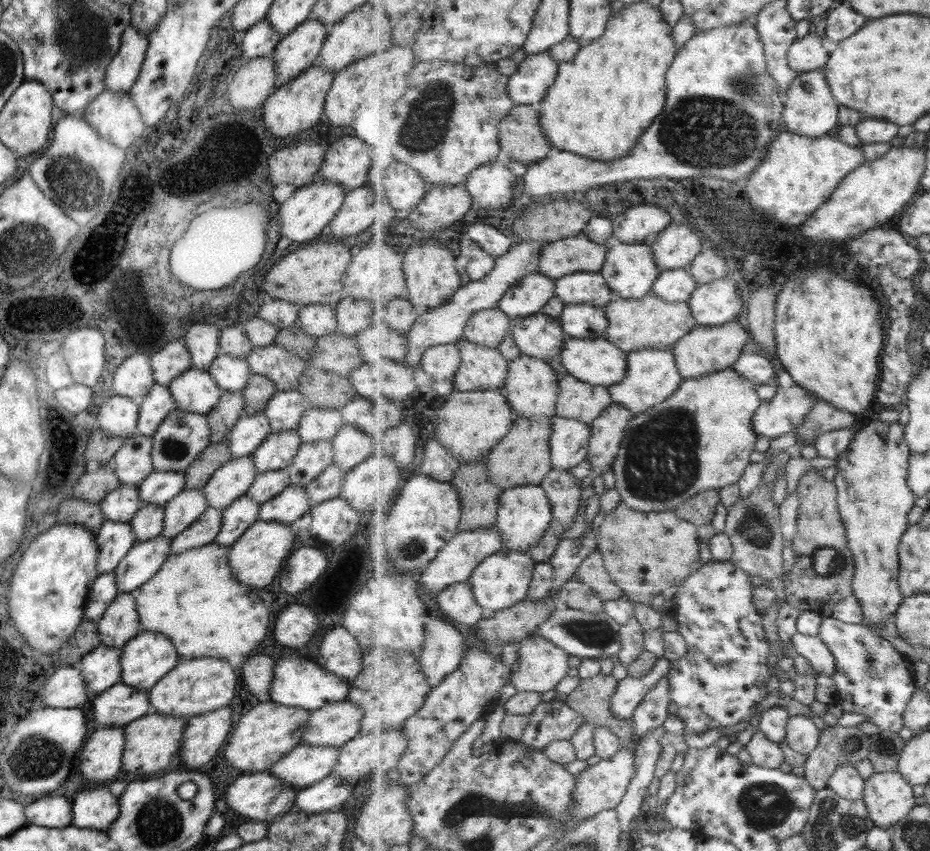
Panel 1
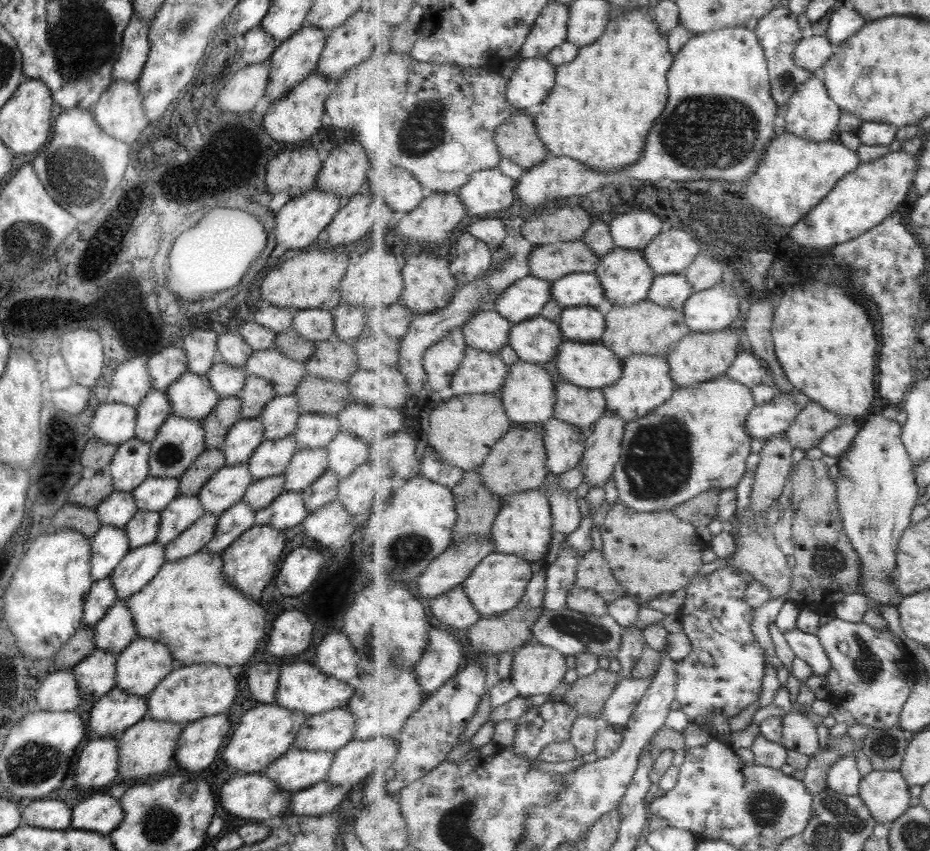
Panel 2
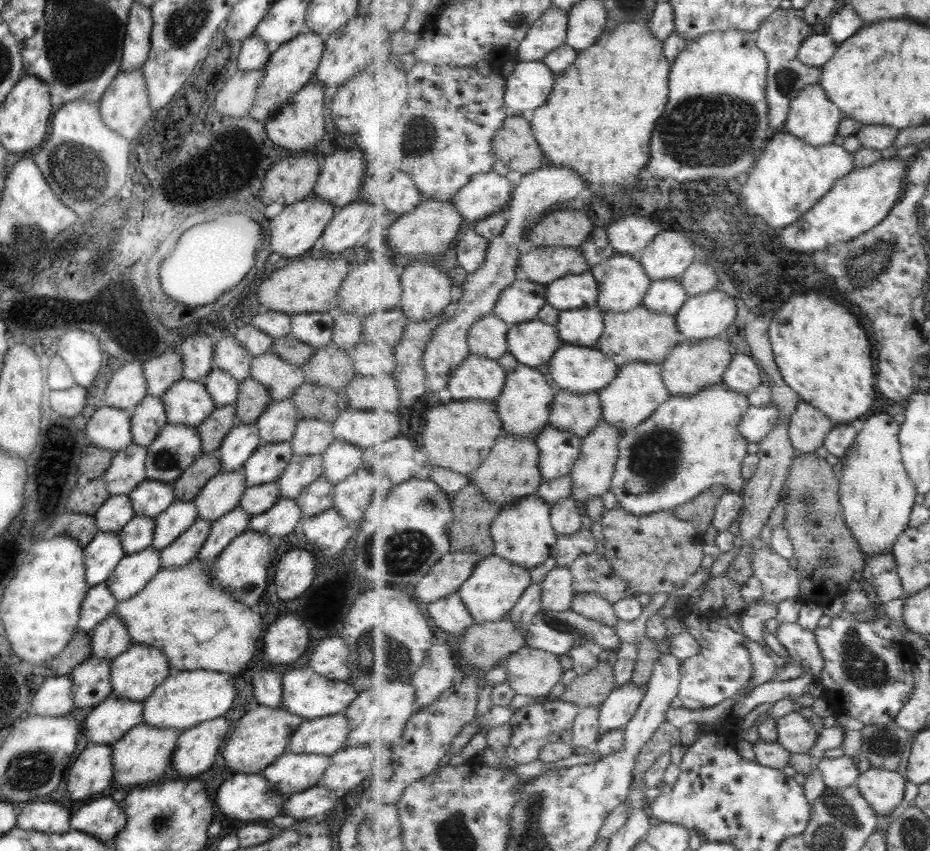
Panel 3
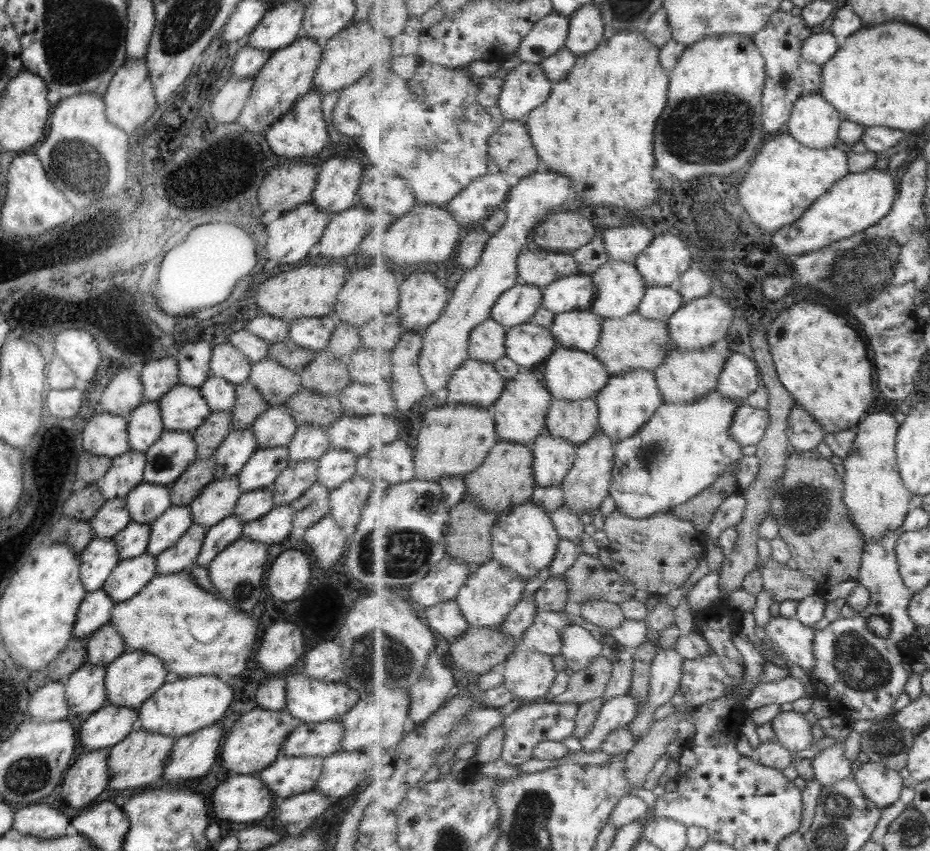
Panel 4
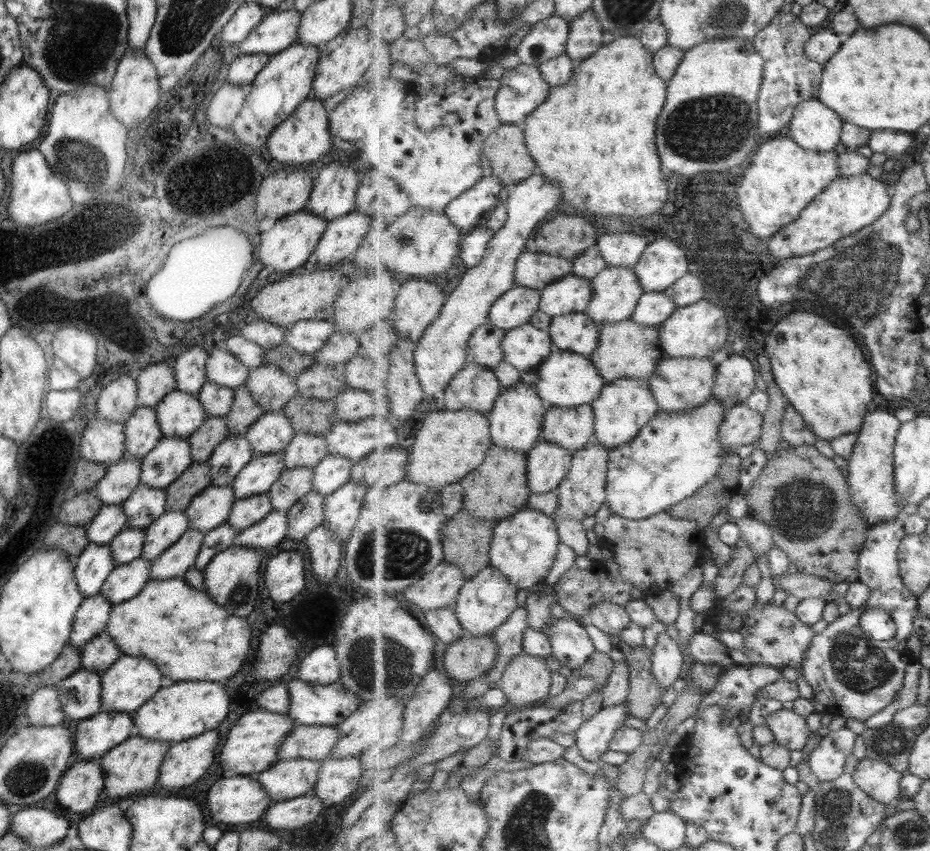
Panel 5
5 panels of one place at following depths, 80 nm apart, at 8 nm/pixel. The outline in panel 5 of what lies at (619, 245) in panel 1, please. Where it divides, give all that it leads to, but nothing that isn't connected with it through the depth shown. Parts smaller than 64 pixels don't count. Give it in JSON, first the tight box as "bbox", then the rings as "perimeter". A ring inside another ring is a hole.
{"bbox":[587,265,644,324],"perimeter":[[[607,265],[592,282],[592,301],[587,313],[597,324],[631,319],[644,288],[634,269]]]}

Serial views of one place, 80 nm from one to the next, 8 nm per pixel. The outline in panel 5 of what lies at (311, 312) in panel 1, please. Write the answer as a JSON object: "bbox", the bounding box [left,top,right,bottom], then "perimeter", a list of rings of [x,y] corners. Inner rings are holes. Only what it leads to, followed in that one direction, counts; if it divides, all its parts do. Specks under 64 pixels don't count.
{"bbox":[284,320,334,355],"perimeter":[[[302,320],[285,328],[284,343],[297,352],[313,355],[334,331],[333,322],[328,320]]]}

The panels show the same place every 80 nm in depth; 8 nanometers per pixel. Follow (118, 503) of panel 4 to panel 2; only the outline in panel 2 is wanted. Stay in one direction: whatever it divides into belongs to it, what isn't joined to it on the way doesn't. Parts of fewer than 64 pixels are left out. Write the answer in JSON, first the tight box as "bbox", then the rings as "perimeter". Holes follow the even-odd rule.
{"bbox":[94,492,138,528],"perimeter":[[[111,492],[94,508],[101,525],[123,528],[138,511],[131,492]]]}

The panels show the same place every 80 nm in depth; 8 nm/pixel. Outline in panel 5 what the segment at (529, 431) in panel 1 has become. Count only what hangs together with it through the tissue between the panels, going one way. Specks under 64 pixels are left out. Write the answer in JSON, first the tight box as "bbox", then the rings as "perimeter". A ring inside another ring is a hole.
{"bbox":[459,448,532,521],"perimeter":[[[492,448],[483,464],[459,482],[465,492],[464,509],[478,519],[499,521],[511,517],[524,509],[532,497],[528,482],[527,453],[509,448]]]}

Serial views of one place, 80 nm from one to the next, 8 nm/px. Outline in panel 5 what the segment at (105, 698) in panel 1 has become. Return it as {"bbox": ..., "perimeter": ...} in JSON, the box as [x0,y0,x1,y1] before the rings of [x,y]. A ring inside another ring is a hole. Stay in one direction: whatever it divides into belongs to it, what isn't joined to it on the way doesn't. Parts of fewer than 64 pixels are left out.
{"bbox":[74,711,133,760],"perimeter":[[[101,711],[79,721],[74,735],[74,754],[79,760],[97,759],[133,732],[130,713]]]}

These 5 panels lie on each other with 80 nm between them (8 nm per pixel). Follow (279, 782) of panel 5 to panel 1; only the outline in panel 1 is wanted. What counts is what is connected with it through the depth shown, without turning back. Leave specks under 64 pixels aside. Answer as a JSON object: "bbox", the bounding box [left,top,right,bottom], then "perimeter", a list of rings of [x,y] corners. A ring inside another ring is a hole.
{"bbox":[269,744,337,791],"perimeter":[[[299,744],[272,764],[269,772],[287,788],[298,791],[330,776],[337,757],[337,747]]]}

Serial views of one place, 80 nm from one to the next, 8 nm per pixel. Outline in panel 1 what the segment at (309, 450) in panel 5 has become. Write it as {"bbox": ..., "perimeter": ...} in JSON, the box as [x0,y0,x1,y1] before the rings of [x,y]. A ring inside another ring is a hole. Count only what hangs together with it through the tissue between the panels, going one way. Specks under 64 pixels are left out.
{"bbox":[295,406,343,444],"perimeter":[[[309,406],[299,419],[295,432],[301,444],[311,444],[331,440],[343,426],[340,410]]]}

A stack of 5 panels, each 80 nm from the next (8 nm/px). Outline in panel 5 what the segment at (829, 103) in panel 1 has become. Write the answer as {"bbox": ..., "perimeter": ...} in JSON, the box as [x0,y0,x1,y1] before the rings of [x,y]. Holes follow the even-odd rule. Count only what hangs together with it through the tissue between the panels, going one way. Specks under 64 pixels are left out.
{"bbox":[789,99,844,152],"perimeter":[[[820,99],[806,100],[796,106],[789,136],[807,150],[829,152],[842,148],[844,121]]]}

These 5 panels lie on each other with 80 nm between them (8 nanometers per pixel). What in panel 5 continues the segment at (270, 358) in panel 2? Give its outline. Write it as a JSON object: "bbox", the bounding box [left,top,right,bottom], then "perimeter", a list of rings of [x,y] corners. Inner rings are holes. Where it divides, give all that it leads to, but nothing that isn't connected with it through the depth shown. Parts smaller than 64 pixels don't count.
{"bbox":[243,364,297,413],"perimeter":[[[261,364],[248,371],[246,381],[243,386],[255,399],[255,402],[264,410],[265,413],[281,411],[283,405],[293,396],[297,395],[295,378],[285,374],[274,364]]]}

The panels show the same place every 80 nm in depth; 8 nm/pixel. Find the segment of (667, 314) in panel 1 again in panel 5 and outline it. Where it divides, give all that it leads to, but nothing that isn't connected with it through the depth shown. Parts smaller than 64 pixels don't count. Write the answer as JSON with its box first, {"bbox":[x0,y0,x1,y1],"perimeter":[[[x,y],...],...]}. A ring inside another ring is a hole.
{"bbox":[589,319,665,382],"perimeter":[[[635,319],[619,322],[608,322],[600,325],[600,345],[589,358],[603,374],[605,382],[619,379],[643,379],[649,382],[653,373],[665,359],[660,342],[659,326],[650,327],[638,323]]]}

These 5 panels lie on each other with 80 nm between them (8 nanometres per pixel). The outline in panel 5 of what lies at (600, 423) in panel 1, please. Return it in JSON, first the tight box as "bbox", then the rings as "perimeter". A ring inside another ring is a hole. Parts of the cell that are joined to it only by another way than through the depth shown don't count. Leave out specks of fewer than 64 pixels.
{"bbox":[554,440,610,520],"perimeter":[[[596,440],[574,453],[572,470],[556,490],[559,493],[559,507],[554,520],[583,520],[587,516],[595,516],[598,510],[603,508],[608,498],[605,489],[608,485],[609,454],[610,452],[597,444]]]}

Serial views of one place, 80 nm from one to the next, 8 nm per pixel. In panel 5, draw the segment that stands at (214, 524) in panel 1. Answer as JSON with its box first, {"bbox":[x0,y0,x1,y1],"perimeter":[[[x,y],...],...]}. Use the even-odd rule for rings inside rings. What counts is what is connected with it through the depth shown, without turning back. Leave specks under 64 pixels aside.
{"bbox":[149,529,204,580],"perimeter":[[[187,529],[169,548],[166,548],[149,567],[149,580],[182,577],[195,563],[204,532]]]}

